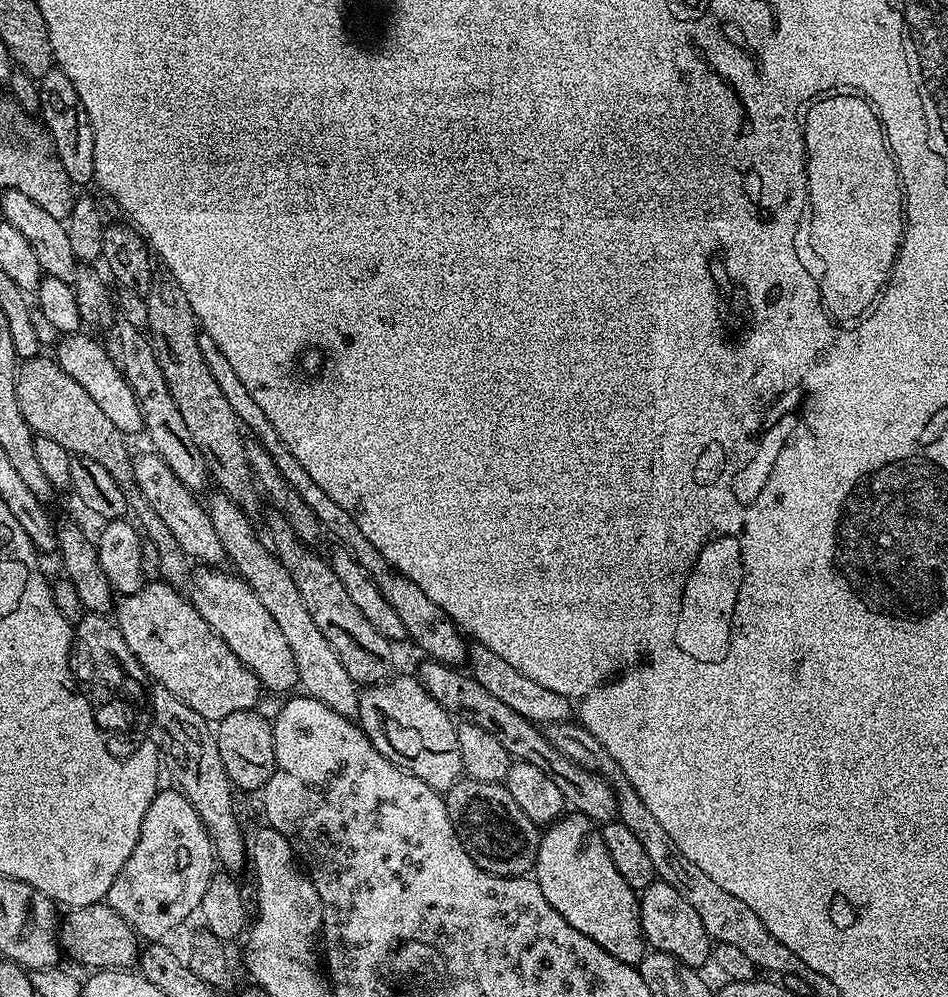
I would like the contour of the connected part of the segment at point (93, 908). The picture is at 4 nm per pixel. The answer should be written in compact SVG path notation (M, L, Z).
M106 902L71 909L58 928L63 951L68 952L88 970L128 970L137 963L141 937Z

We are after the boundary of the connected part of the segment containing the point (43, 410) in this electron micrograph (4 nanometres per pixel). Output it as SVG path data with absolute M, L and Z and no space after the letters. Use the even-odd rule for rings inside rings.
M39 356L23 361L17 369L15 390L22 416L35 435L48 436L54 442L61 443L74 456L92 459L110 472L126 494L131 517L141 528L145 539L158 552L159 577L173 587L183 587L192 574L190 557L138 491L132 470L132 454L129 454L124 442L125 435L106 417L86 390L51 357Z

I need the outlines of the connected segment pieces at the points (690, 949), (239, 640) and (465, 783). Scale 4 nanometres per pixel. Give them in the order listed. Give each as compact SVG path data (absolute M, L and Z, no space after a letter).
M658 878L650 886L643 889L638 898L640 906L640 928L644 932L647 945L655 951L668 953L678 957L691 968L701 969L712 956L712 940L702 924L694 906L687 902L672 884Z
M204 566L191 577L190 599L202 618L230 646L230 650L256 675L268 691L293 691L299 683L298 668L285 635L258 600L250 585L235 571L223 572L220 566Z
M461 778L447 789L444 805L448 807L448 821L454 826L461 846L479 868L495 876L528 876L535 869L541 829L522 812L503 783Z

